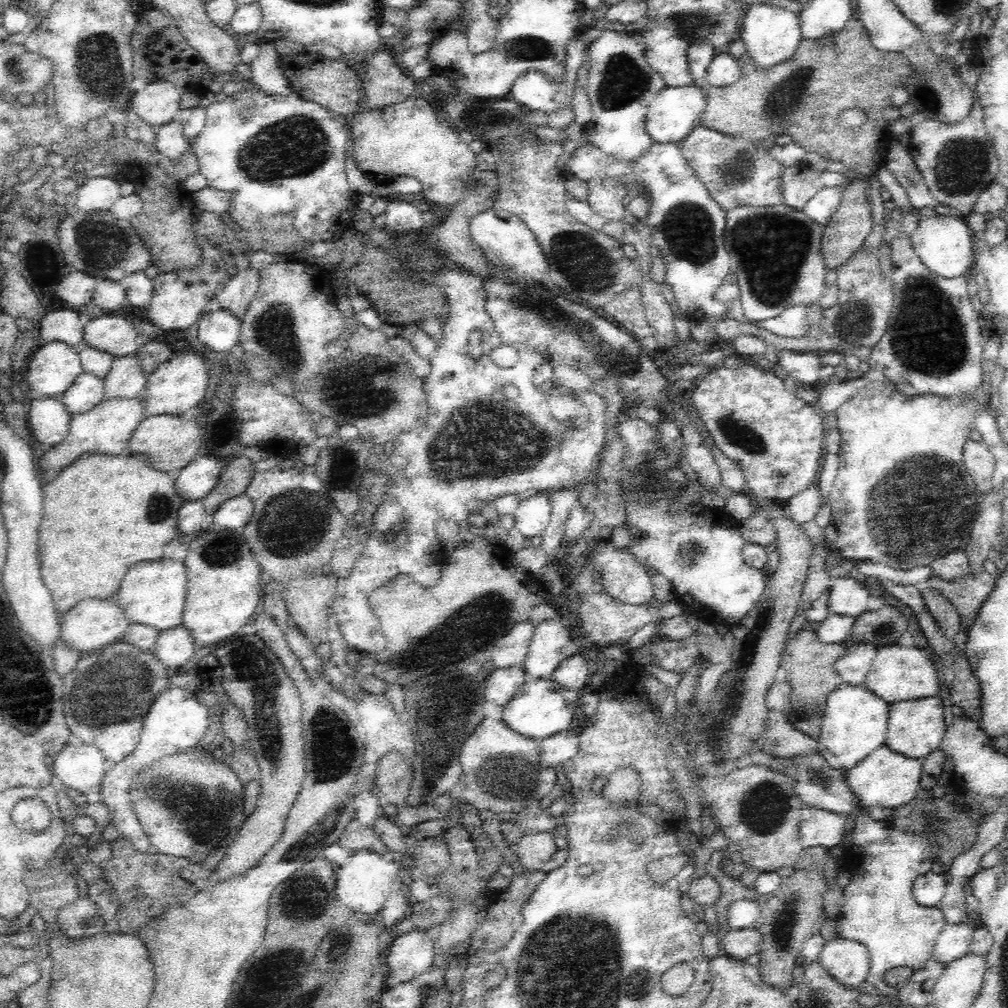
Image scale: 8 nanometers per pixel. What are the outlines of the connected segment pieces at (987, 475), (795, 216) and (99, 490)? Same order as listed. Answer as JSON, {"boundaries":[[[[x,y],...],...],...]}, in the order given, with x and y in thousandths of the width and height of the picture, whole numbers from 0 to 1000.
{"boundaries":[[[[973,436],[961,437],[956,441],[955,459],[960,471],[967,479],[969,487],[974,491],[982,489],[984,483],[984,470],[987,466],[987,454],[982,448],[981,442]]],[[[778,201],[770,204],[732,204],[721,209],[717,239],[723,254],[732,260],[730,272],[735,291],[737,313],[744,319],[758,319],[774,316],[784,304],[799,302],[801,306],[811,305],[817,294],[819,266],[814,251],[814,236],[817,229],[797,208],[790,208]]],[[[139,449],[119,453],[84,450],[64,462],[55,476],[44,479],[43,511],[38,530],[41,574],[52,587],[52,599],[62,611],[85,593],[109,594],[117,587],[119,575],[135,558],[161,554],[163,542],[177,533],[177,508],[184,500],[173,481],[173,472],[154,466]]]]}

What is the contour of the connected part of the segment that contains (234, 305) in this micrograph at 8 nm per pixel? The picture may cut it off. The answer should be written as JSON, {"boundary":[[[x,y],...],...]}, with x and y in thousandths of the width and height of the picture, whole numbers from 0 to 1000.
{"boundary":[[[256,267],[234,269],[234,272],[227,275],[214,291],[213,304],[230,311],[239,317],[248,301],[253,298],[257,280]]]}

